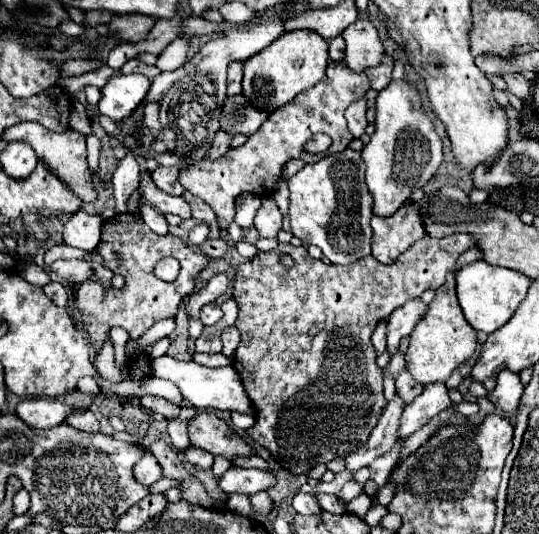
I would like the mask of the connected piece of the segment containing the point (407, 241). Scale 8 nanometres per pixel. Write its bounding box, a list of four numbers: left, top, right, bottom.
[371,200,425,264]

